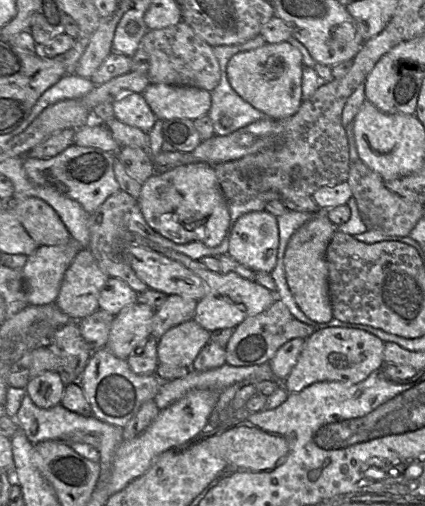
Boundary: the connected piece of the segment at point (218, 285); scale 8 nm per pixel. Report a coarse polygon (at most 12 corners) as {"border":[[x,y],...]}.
{"border":[[129,230],[132,245],[183,264],[207,292],[193,320],[209,332],[235,328],[277,299],[255,281],[198,260]]}

